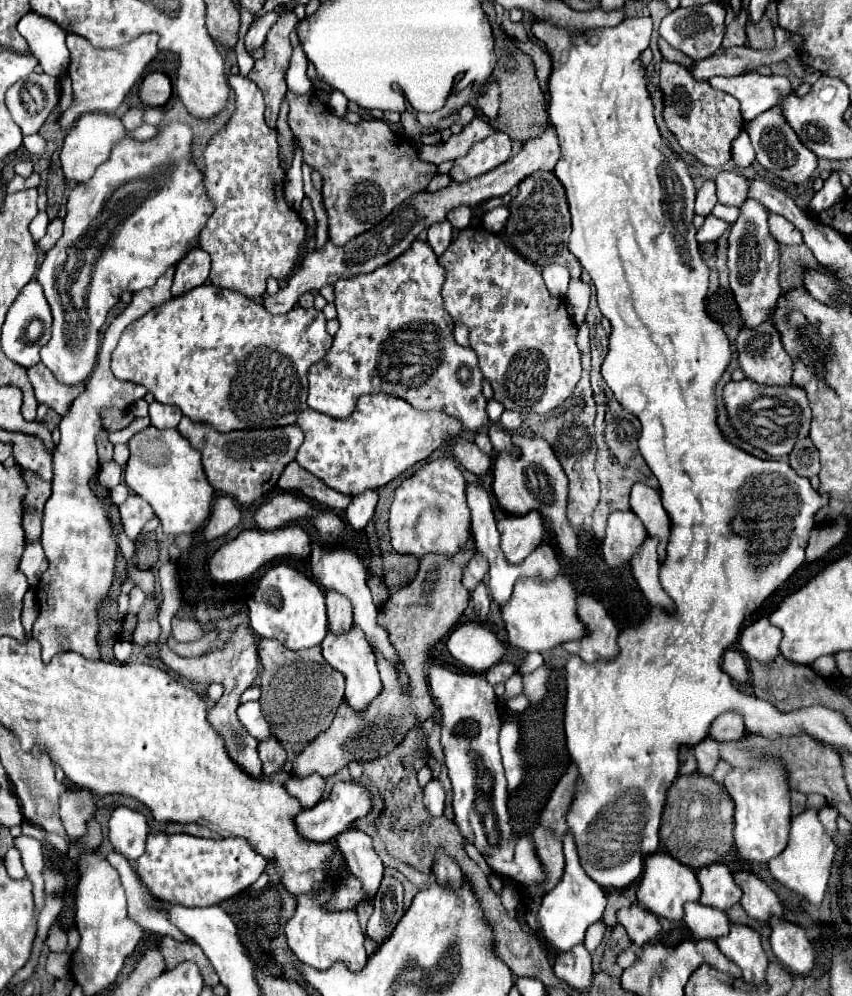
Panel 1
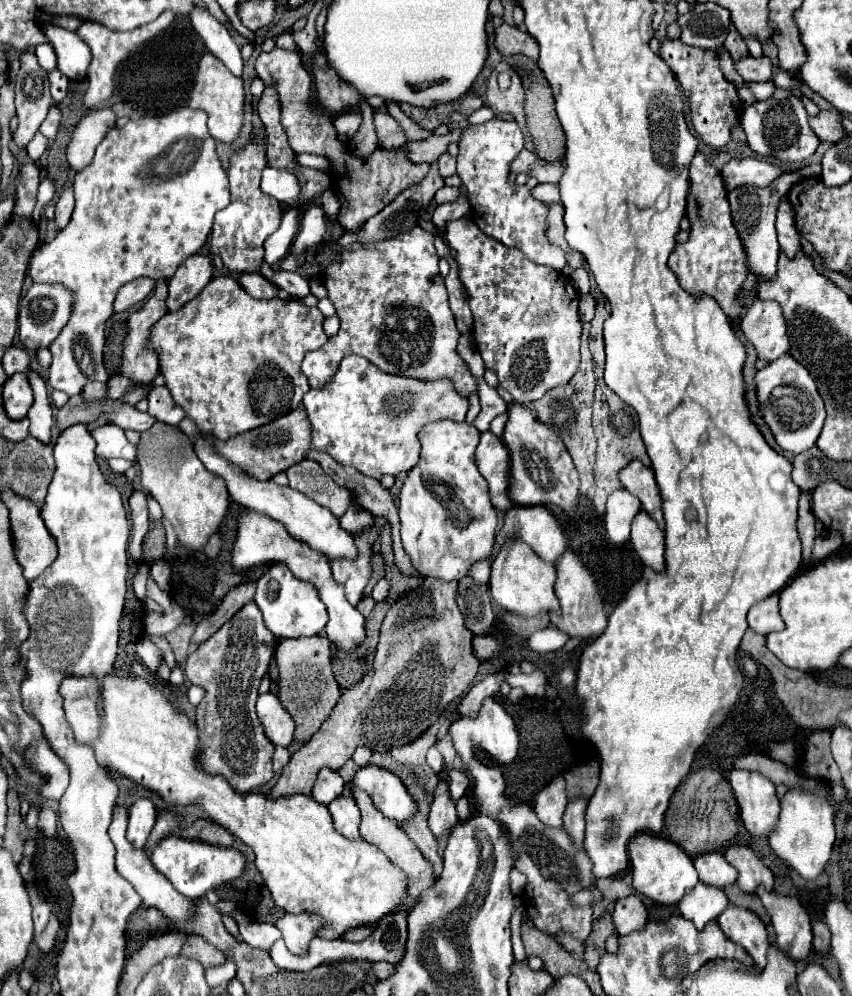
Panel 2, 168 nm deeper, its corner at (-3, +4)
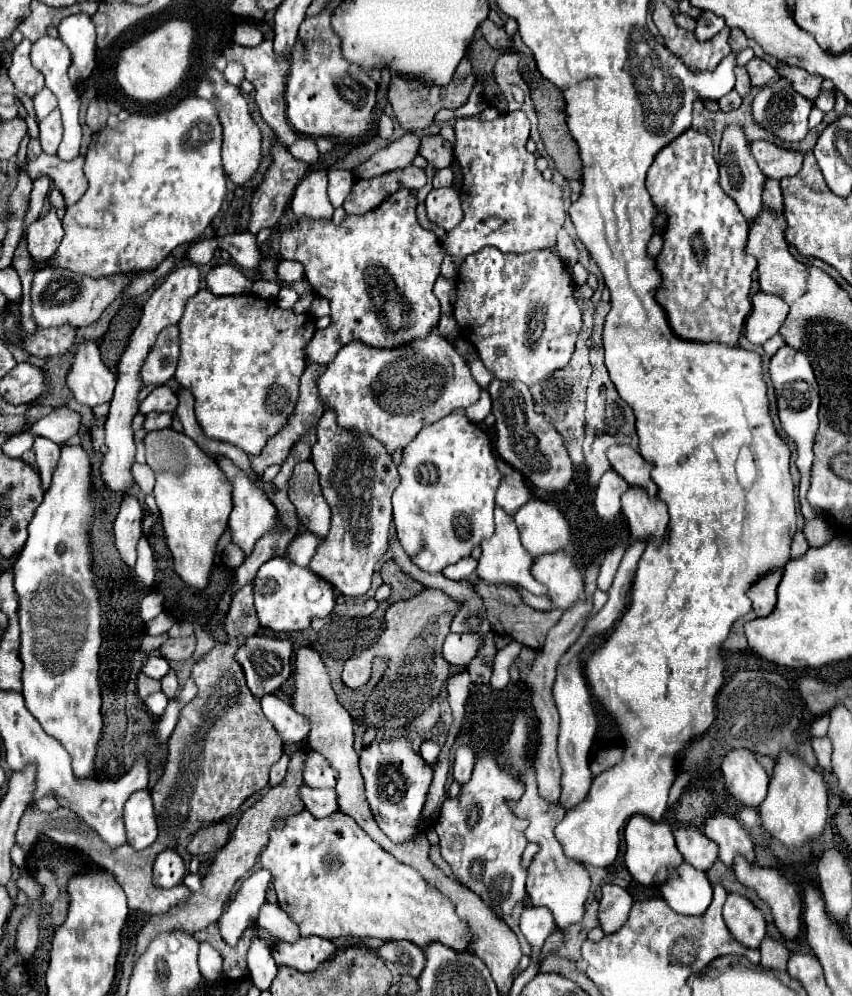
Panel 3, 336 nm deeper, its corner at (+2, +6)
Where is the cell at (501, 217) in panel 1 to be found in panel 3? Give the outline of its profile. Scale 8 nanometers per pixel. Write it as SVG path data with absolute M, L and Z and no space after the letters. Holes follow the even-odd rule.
M521 110L501 114L491 122L479 118L457 120L455 158L463 170L463 220L445 232L441 240L441 246L453 260L463 260L485 246L495 246L509 254L555 248L555 236L567 218L563 188L545 180L537 170L535 154L525 148L529 132L531 122Z

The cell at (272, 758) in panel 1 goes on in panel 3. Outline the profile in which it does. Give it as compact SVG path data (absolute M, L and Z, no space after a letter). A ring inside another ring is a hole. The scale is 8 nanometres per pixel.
M283 754L281 758L279 758L279 762L275 762L273 766L271 766L271 786L277 786L277 784L281 784L283 782L283 778L285 778L285 772L287 772L287 764L289 764L289 754Z

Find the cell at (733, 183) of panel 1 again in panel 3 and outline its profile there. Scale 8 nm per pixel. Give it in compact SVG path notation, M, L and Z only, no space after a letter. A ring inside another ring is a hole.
M757 140L751 146L753 146L753 156L757 158L763 174L769 178L781 180L785 176L795 176L801 170L803 164L801 152L779 148L777 144L767 140Z

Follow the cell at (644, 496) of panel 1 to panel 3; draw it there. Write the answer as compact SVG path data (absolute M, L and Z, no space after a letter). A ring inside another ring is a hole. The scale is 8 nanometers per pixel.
M611 446L607 450L607 458L613 470L617 470L617 474L621 474L627 484L639 484L649 492L649 496L657 496L657 486L649 476L653 464L645 462L637 450L631 446Z

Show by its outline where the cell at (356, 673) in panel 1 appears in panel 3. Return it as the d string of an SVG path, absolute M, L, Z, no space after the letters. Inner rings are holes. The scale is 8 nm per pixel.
M219 456L219 458L217 458L217 464L221 466L221 470L225 472L227 480L229 480L231 486L233 486L233 512L231 512L231 516L229 516L229 528L231 528L231 532L233 532L233 542L239 544L245 554L249 554L249 552L253 550L255 542L261 538L261 534L265 534L265 532L277 528L277 520L275 520L277 510L275 510L275 506L271 506L271 502L269 502L269 498L263 494L263 490L257 488L257 486L249 480L249 476L247 476L241 468L237 468L229 458Z

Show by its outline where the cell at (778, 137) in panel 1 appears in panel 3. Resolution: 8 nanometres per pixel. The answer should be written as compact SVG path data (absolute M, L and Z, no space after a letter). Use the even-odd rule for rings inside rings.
M779 78L777 82L761 88L753 100L753 118L767 130L771 130L775 136L779 136L785 142L799 142L801 138L805 138L809 126L807 126L807 118L811 112L813 104L803 98L789 80Z

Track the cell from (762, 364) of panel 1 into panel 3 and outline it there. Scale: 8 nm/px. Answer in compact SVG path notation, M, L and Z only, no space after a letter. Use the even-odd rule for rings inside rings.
M757 292L751 298L751 312L745 320L745 336L753 344L763 344L775 336L787 318L787 306L779 296Z

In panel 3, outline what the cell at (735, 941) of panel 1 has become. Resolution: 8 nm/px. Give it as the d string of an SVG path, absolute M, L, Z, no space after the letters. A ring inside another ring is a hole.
M741 894L727 896L727 902L723 906L723 918L733 938L737 938L741 944L749 948L757 948L765 938L767 924L763 912Z

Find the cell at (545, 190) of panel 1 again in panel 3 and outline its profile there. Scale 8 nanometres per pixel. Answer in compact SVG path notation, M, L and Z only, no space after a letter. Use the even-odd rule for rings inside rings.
M563 228L557 234L557 252L561 256L561 260L567 266L573 266L577 262L577 248L575 248L575 240L569 236L569 232Z

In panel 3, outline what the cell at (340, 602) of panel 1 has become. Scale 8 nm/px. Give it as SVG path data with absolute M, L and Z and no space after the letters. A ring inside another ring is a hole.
M325 408L321 420L317 422L317 442L311 448L311 462L319 472L321 492L331 508L331 528L325 540L319 544L315 556L309 562L309 568L327 578L335 586L335 590L343 596L363 596L371 586L371 576L375 562L387 552L391 538L391 494L399 486L397 466L387 454L387 448L369 434L359 434L357 430L345 430L337 424L337 414L333 408Z

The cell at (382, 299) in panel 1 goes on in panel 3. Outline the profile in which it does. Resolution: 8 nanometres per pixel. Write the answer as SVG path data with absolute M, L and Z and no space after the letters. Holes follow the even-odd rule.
M401 190L399 194L389 196L377 210L371 210L365 216L347 214L337 226L331 218L299 218L295 226L281 232L281 258L301 262L305 268L305 280L313 286L313 290L317 290L317 294L331 302L331 324L325 330L317 330L307 346L307 358L319 364L329 364L345 344L357 338L381 348L403 346L413 338L423 338L431 326L439 322L441 308L433 294L433 284L439 276L443 252L437 236L417 222L415 208L417 196L409 190Z

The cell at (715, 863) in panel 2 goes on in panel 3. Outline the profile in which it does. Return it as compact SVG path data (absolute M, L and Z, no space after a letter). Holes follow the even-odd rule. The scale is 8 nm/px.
M679 826L673 830L677 848L685 862L699 870L709 870L713 862L719 858L717 856L717 844L709 840L699 828L695 830L693 826Z

